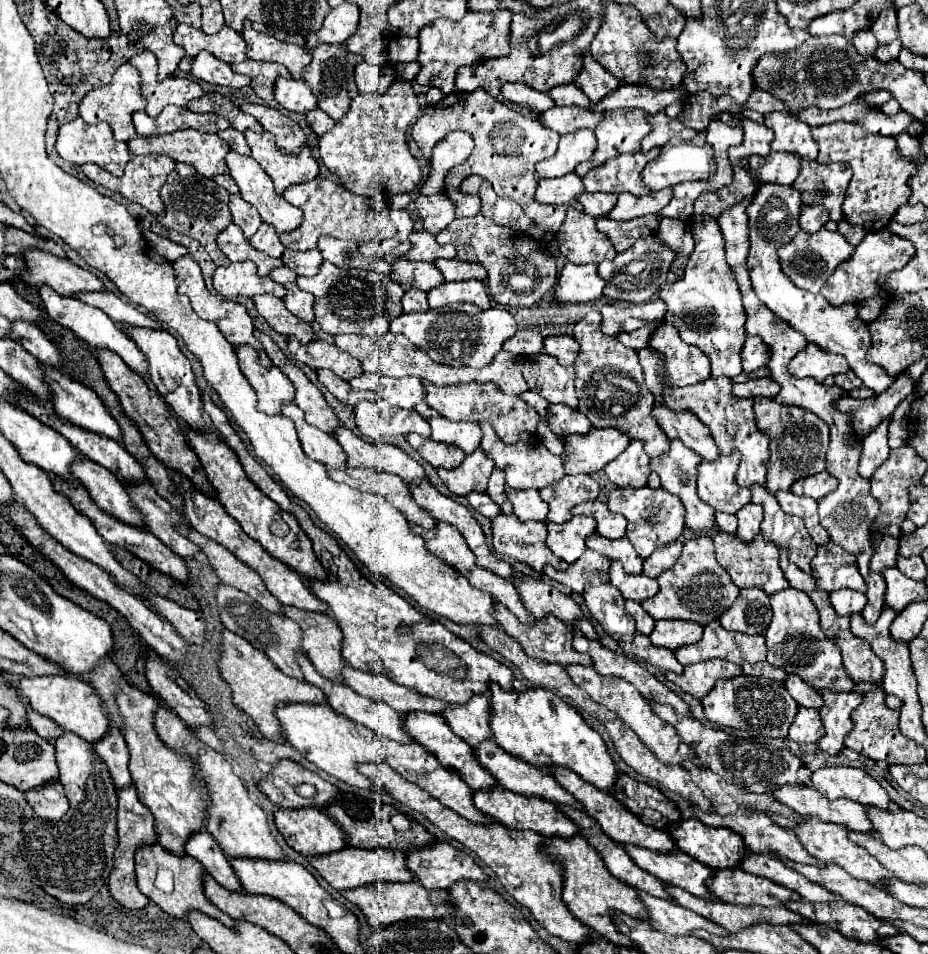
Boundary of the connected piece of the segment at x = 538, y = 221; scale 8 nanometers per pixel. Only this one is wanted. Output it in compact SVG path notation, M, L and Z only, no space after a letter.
M475 89L467 95L459 95L459 91L453 91L447 97L443 97L439 103L427 105L423 115L415 121L411 135L425 157L425 145L435 145L435 143L439 143L441 135L447 135L447 131L457 131L457 129L469 131L475 141L475 147L467 161L463 161L461 165L453 167L447 173L445 193L451 197L453 193L457 193L457 187L465 177L479 175L491 183L491 187L495 189L497 195L509 197L523 207L527 217L533 219L535 225L539 227L539 229L529 231L535 239L539 239L539 235L543 235L543 231L551 231L551 233L559 231L559 227L565 221L567 207L565 205L541 205L533 199L535 187L537 187L535 163L555 155L559 135L555 135L555 131L543 127L539 121L529 119L519 109L509 107L503 101L499 101L479 89Z

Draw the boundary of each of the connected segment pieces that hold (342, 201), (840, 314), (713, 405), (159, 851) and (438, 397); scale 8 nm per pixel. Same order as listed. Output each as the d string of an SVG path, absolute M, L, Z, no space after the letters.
M313 179L309 183L301 183L301 185L291 185L283 197L299 207L305 215L305 221L299 229L295 229L295 233L283 233L279 239L287 249L293 251L307 251L307 249L315 249L317 247L317 239L321 235L329 235L335 239L347 239L347 241L355 241L355 243L365 243L365 241L383 241L383 239L391 239L397 229L389 219L389 209L373 209L367 197L359 197L351 191L345 191L341 185L333 183L331 179Z
M763 183L751 207L747 207L747 215L749 215L747 269L751 275L753 291L775 315L779 315L793 329L803 333L809 343L815 343L817 347L829 353L841 353L865 387L873 389L875 393L883 393L891 387L895 379L891 379L883 371L883 367L867 363L865 355L867 349L871 347L871 335L867 323L857 313L857 305L847 303L847 305L833 307L821 295L799 291L799 287L795 287L779 267L777 247L785 245L799 233L799 207L803 207L801 193L795 191L791 185L779 185L779 183Z
M705 379L691 387L667 387L663 389L663 405L667 405L671 411L691 411L697 415L697 419L709 427L717 447L723 455L729 455L731 451L739 451L741 463L737 471L737 483L743 487L751 487L753 483L765 485L765 461L769 459L767 451L767 437L755 427L753 419L753 403L751 399L741 399L731 395L731 379Z
M159 843L143 845L137 849L135 855L135 871L137 871L137 887L143 895L147 895L151 901L155 901L163 911L167 911L173 917L183 917L191 909L199 909L201 913L219 919L223 925L235 927L233 919L219 911L203 893L203 867L197 859L191 859L189 855L171 855L167 849L163 849Z
M423 383L427 391L427 405L435 409L439 415L443 415L449 421L487 421L495 429L495 433L501 437L503 443L519 443L529 441L537 433L539 413L529 407L525 401L521 401L515 395L499 395L491 383L459 383L459 385L445 385L437 387L431 383Z

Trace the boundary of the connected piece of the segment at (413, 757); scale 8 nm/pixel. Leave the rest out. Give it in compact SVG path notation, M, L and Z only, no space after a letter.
M281 703L275 709L275 717L279 719L283 737L291 747L295 747L307 761L323 769L325 773L361 789L375 789L371 787L371 781L357 771L359 763L387 763L391 765L401 777L407 781L419 785L431 797L441 801L445 807L453 809L461 817L477 823L487 823L487 815L483 815L475 805L471 803L471 787L463 783L455 773L441 767L441 763L431 755L425 747L417 743L397 743L383 735L375 735L371 729L335 713L329 703Z

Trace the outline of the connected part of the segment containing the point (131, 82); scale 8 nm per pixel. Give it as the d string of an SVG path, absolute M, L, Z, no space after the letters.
M125 63L123 67L119 67L119 71L115 71L113 81L107 87L91 89L85 95L85 99L79 105L79 115L83 117L85 123L101 123L101 121L109 123L115 141L127 143L127 141L131 141L131 139L137 137L133 121L131 121L131 115L135 111L145 111L145 105L147 105L145 99L143 99L143 95L141 95L141 91L139 91L139 85L141 85L139 71L131 63Z

